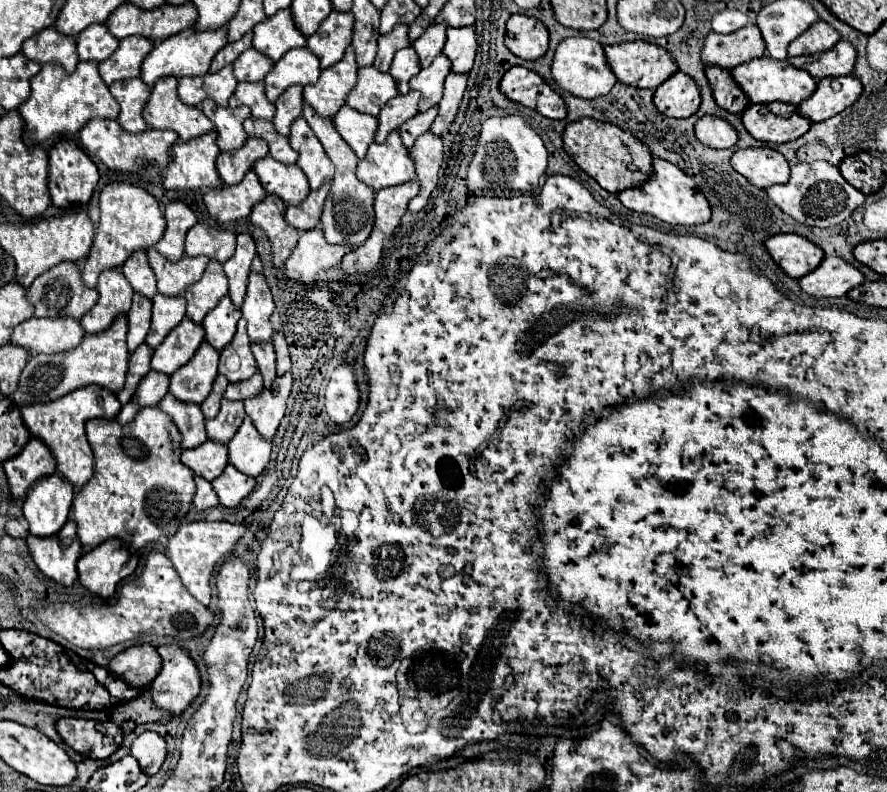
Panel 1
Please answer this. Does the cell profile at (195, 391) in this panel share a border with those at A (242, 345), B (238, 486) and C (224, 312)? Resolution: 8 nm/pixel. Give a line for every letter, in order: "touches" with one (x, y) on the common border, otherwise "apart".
A: touches (218, 364)
B: apart
C: touches (211, 346)

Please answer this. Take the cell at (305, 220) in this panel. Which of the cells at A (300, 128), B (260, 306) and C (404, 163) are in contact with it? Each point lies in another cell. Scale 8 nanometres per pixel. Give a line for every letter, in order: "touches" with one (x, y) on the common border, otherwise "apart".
A: touches (321, 184)
B: apart
C: apart

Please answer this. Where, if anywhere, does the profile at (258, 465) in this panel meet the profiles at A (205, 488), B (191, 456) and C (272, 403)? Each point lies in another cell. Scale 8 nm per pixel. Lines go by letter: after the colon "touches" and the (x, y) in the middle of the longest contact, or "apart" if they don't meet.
A: apart
B: touches (227, 453)
C: touches (257, 429)

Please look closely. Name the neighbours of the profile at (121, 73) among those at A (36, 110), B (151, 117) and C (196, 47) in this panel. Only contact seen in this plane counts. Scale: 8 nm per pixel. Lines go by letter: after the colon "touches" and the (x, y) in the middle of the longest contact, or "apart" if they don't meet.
A: touches (101, 76)
B: apart
C: touches (144, 59)

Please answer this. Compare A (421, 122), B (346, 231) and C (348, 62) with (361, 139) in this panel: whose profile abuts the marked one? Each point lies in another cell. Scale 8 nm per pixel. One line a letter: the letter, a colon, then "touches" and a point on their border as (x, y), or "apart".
A: apart
B: touches (343, 139)
C: touches (337, 111)

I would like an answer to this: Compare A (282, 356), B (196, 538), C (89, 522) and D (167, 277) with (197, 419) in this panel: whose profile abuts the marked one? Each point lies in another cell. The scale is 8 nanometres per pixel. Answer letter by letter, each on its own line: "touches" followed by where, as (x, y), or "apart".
A: apart
B: apart
C: touches (174, 424)
D: apart

